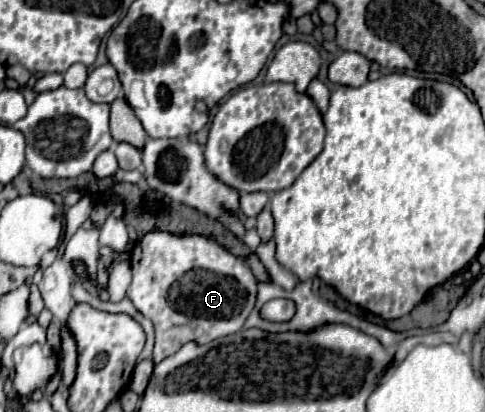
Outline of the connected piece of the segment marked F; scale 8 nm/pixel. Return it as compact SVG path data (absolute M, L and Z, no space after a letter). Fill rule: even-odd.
M165 231L147 233L135 243L129 263L133 279L127 289L127 297L155 325L155 363L173 355L187 341L203 345L219 335L241 329L255 305L257 279L245 261L201 235L177 237ZM201 269L207 271L207 277L203 277Z

